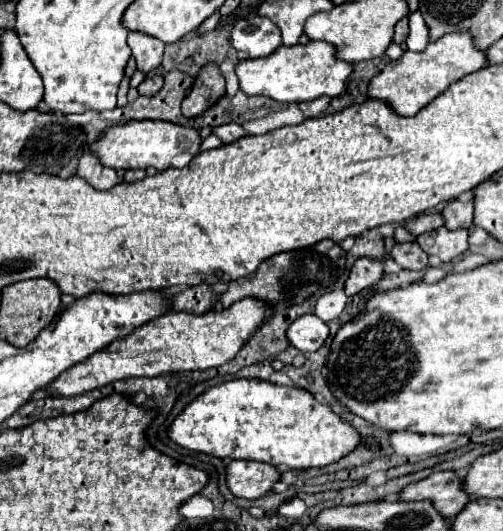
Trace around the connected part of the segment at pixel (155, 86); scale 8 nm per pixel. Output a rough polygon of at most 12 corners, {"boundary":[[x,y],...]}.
{"boundary":[[162,75],[146,77],[138,85],[140,95],[154,95],[162,89]]}

